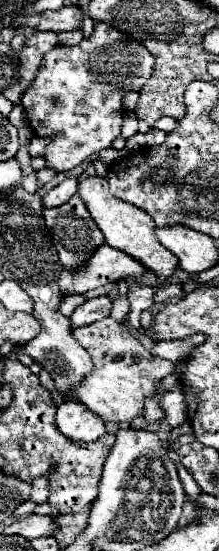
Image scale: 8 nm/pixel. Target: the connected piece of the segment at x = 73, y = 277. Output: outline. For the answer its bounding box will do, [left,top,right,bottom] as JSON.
[59,244,147,296]

